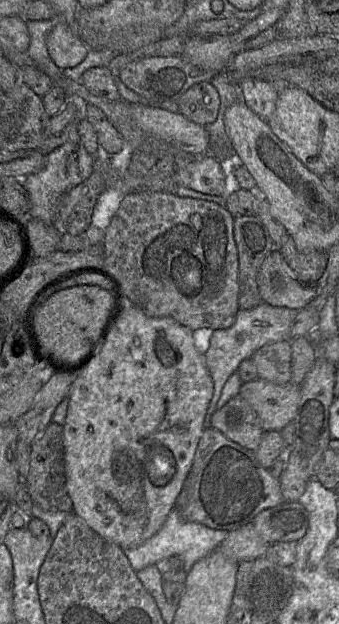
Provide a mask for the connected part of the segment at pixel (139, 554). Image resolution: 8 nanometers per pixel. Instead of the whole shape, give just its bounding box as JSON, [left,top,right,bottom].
[126,508,229,573]

